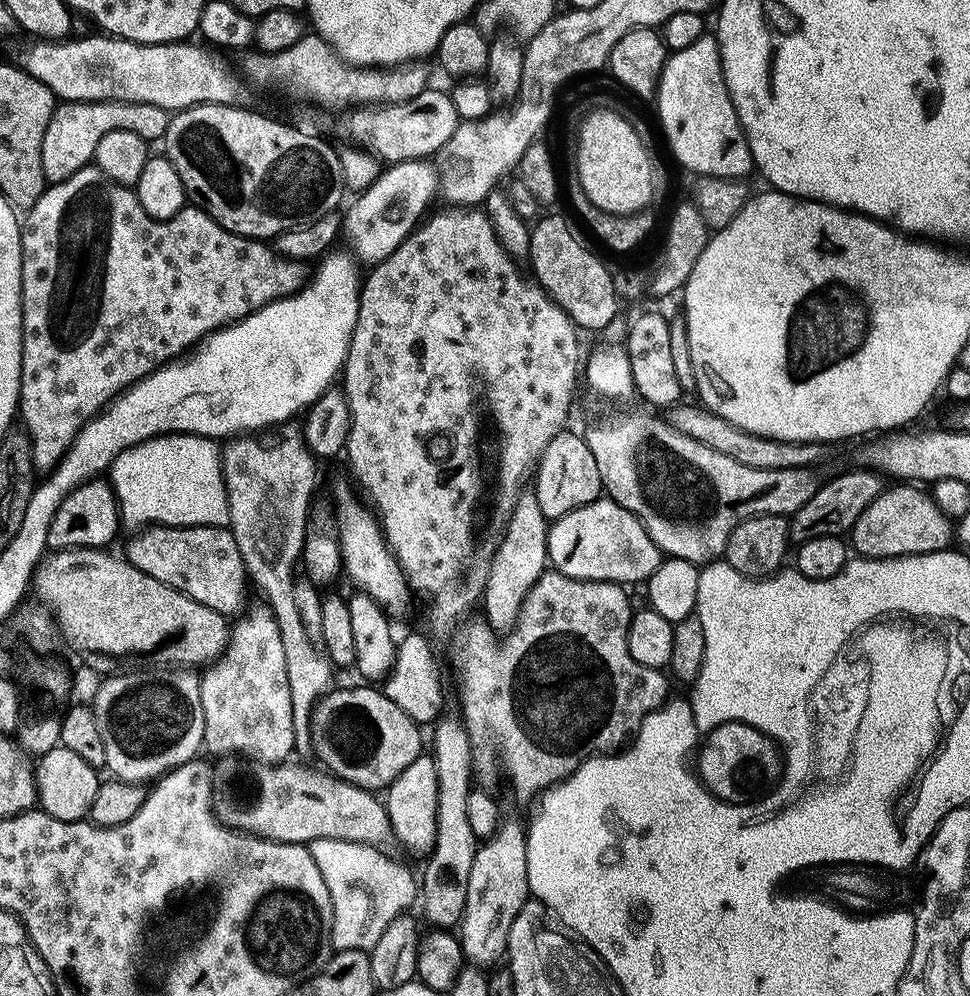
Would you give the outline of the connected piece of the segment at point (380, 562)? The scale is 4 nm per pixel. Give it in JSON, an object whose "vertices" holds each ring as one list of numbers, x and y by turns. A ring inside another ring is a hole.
{"vertices":[[348,484,337,486,336,512,334,511,343,575,346,580,348,576,349,582,356,587,357,593,371,598,382,611,388,613,389,617,397,618,396,616,402,615,407,610,408,603,414,598,408,579,404,577,400,563,396,560,392,549,388,547,388,539,385,538,384,531,380,528,377,513,371,507,361,503,353,485],[351,487,354,493,352,493],[355,495,358,501,356,501]]}

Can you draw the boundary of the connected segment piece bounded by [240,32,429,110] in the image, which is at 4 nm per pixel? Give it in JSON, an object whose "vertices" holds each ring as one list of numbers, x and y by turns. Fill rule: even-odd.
{"vertices":[[306,32,294,46,284,51,264,53,259,50,250,50,243,56,245,57,240,70,247,81,252,80,262,86,272,86,280,82,288,95,310,100,330,110,401,104,413,100,429,87,425,63,413,62,385,69,359,68,345,62,315,32]]}

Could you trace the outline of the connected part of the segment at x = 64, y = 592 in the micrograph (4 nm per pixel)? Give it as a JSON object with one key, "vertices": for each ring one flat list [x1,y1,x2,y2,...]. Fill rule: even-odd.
{"vertices":[[62,548,52,550,45,555,40,561,36,572,32,576,30,585,31,591,36,592,36,596,45,604,43,607,50,613,55,627,64,635,64,640,76,652,81,652,84,655,84,660,90,667,96,668,103,662,104,656,108,660,124,660,127,656,144,656,147,652,157,652,161,656,161,661,171,662,176,666,196,666,192,664,200,664,199,666,211,665,224,652,225,646,228,644,230,635,229,621,221,614,210,610,210,606,202,606,202,602,194,602,194,598,190,598,186,594,182,594,178,590,174,590,170,586,166,586,162,582,158,582,158,578,150,578,150,574,142,574,142,570,138,570,132,564,129,564,127,559,116,556,111,556,108,550,99,548]]}

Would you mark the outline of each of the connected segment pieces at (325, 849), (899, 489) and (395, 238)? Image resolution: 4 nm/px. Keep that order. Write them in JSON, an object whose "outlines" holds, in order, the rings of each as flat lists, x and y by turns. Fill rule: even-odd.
{"outlines":[[[342,839,312,840,308,849,331,898,332,924,328,942,333,951,371,951,386,926,417,901,415,875,388,858,383,849]],[[896,482,885,487,883,492,858,514,850,533,850,544,861,557,894,558,895,556,913,556,928,552,943,552,954,540,954,524,938,507,923,487,912,482]],[[404,160,401,164,385,167,377,179,355,197,357,200,347,205,348,216,346,212,342,220,355,259,361,265,375,266,390,258,390,254,402,246,404,239,416,231,429,211,428,203,437,196,438,168,432,162]]]}

